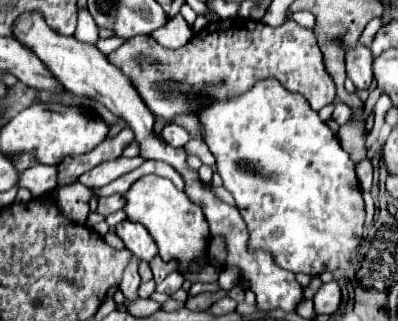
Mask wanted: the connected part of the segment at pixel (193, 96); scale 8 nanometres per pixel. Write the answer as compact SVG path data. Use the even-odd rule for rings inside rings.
M222 19L206 25L196 33L184 47L166 49L158 45L150 35L138 35L128 39L120 49L108 55L124 75L132 79L136 89L142 93L144 103L156 117L172 119L180 113L192 113L202 107L210 97L226 99L234 93L248 91L256 81L274 77L288 91L306 97L314 111L334 103L334 81L324 69L322 51L312 31L300 27L288 19L280 27L270 27L252 19ZM146 55L156 59L154 65L138 65L136 57Z

